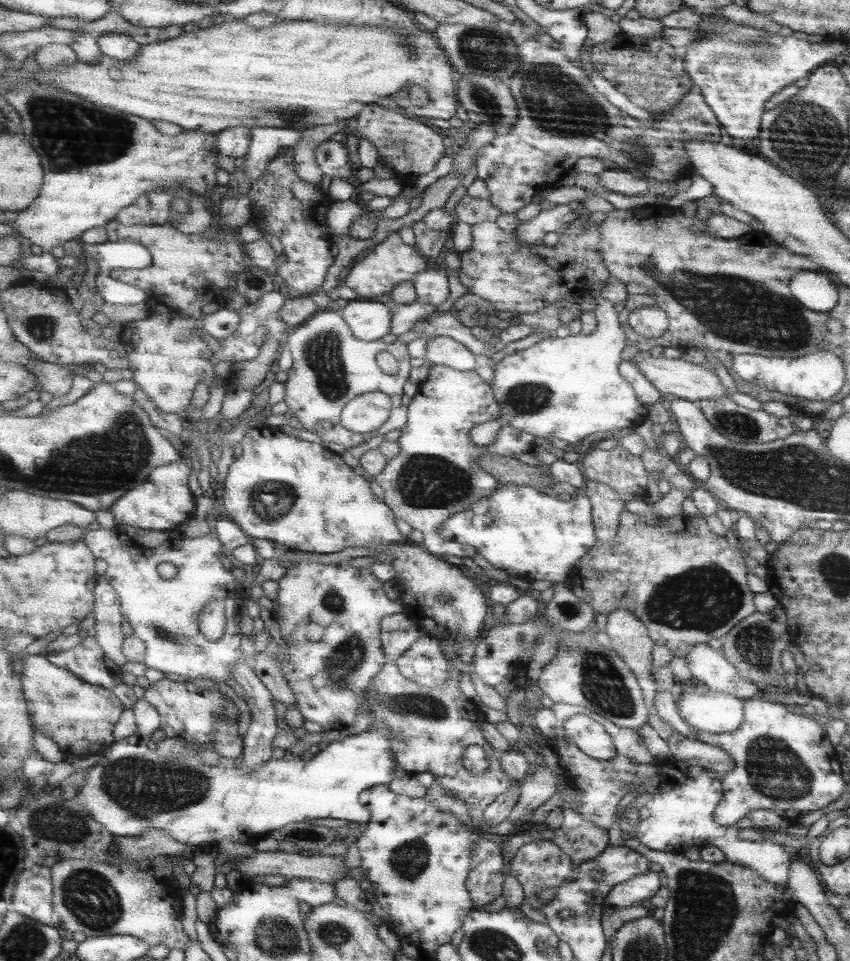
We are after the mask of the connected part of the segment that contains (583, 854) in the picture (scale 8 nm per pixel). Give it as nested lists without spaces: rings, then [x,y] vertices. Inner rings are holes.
[[[565,808],[565,822],[561,830],[557,830],[551,838],[553,844],[559,844],[565,854],[573,858],[577,866],[601,858],[605,850],[609,850],[609,832],[593,822],[587,822],[579,812]]]

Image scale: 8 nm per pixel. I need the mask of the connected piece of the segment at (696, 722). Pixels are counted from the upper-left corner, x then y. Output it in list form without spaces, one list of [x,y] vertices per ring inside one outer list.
[[[683,688],[677,700],[679,716],[683,716],[693,732],[725,734],[733,732],[743,722],[745,700],[733,698],[729,694],[717,694],[709,690]]]

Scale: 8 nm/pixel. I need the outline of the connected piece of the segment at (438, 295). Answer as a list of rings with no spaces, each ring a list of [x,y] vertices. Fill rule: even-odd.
[[[427,270],[413,280],[417,300],[429,306],[441,306],[449,298],[449,274],[447,270]]]

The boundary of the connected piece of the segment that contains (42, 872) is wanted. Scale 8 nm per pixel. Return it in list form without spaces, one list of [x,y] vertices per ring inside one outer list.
[[[35,864],[19,876],[11,912],[45,926],[53,926],[51,916],[55,914],[55,884],[51,868]]]

